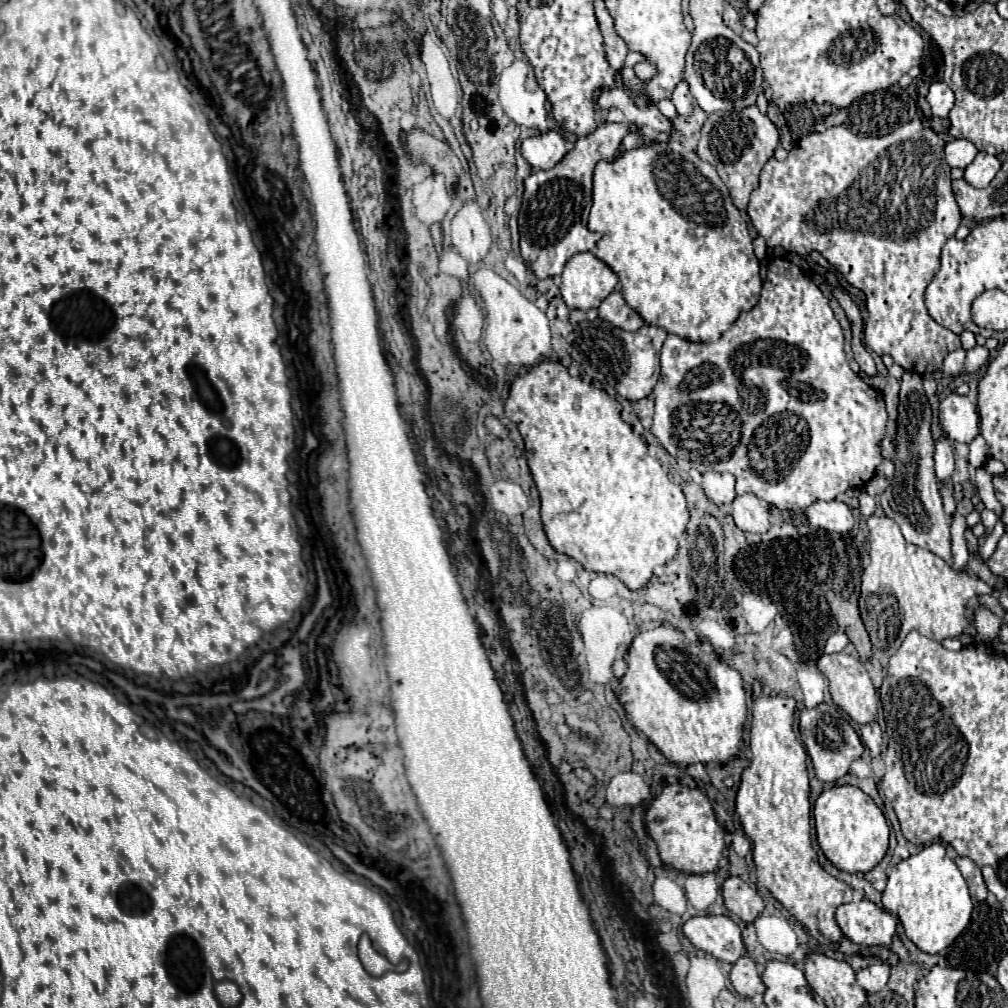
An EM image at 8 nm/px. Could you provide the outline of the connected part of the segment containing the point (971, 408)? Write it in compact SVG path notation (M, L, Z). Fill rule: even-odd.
M950 393L942 403L938 411L940 427L942 431L958 443L970 443L980 433L980 419L976 405L966 395Z

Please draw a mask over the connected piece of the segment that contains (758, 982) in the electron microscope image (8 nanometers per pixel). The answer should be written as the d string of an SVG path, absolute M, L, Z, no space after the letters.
M742 957L736 965L732 965L730 979L734 989L744 997L754 997L756 993L762 995L766 991L766 985L762 985L762 977L756 969L756 963L750 957Z

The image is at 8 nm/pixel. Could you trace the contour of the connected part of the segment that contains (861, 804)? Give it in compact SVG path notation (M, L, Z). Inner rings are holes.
M852 785L830 787L816 799L814 827L822 853L844 873L868 873L884 859L888 851L890 829L884 813L872 801L872 797Z

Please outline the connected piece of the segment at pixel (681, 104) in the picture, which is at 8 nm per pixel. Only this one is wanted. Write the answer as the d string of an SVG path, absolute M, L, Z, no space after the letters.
M682 81L682 83L674 89L672 103L674 103L674 107L676 107L676 111L678 111L680 115L690 115L690 113L692 113L696 101L694 101L694 97L690 97L690 89L688 89L686 81Z

